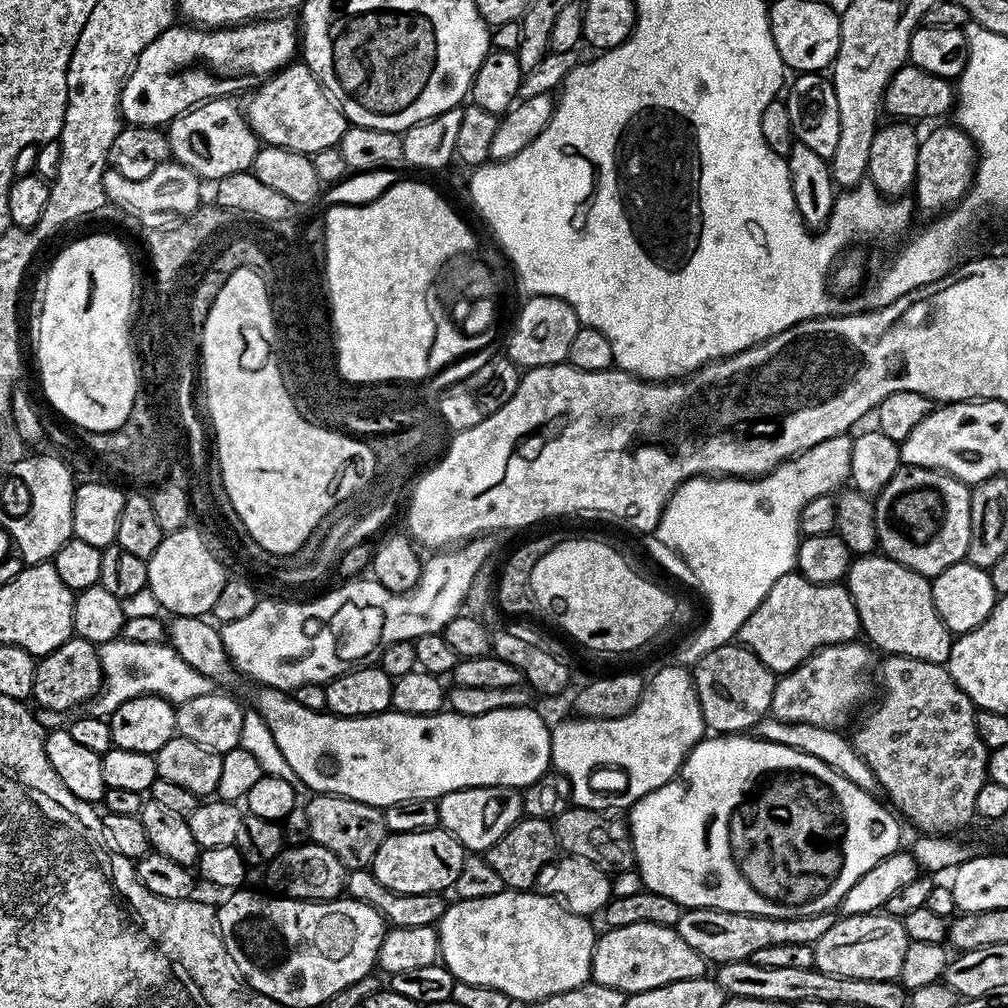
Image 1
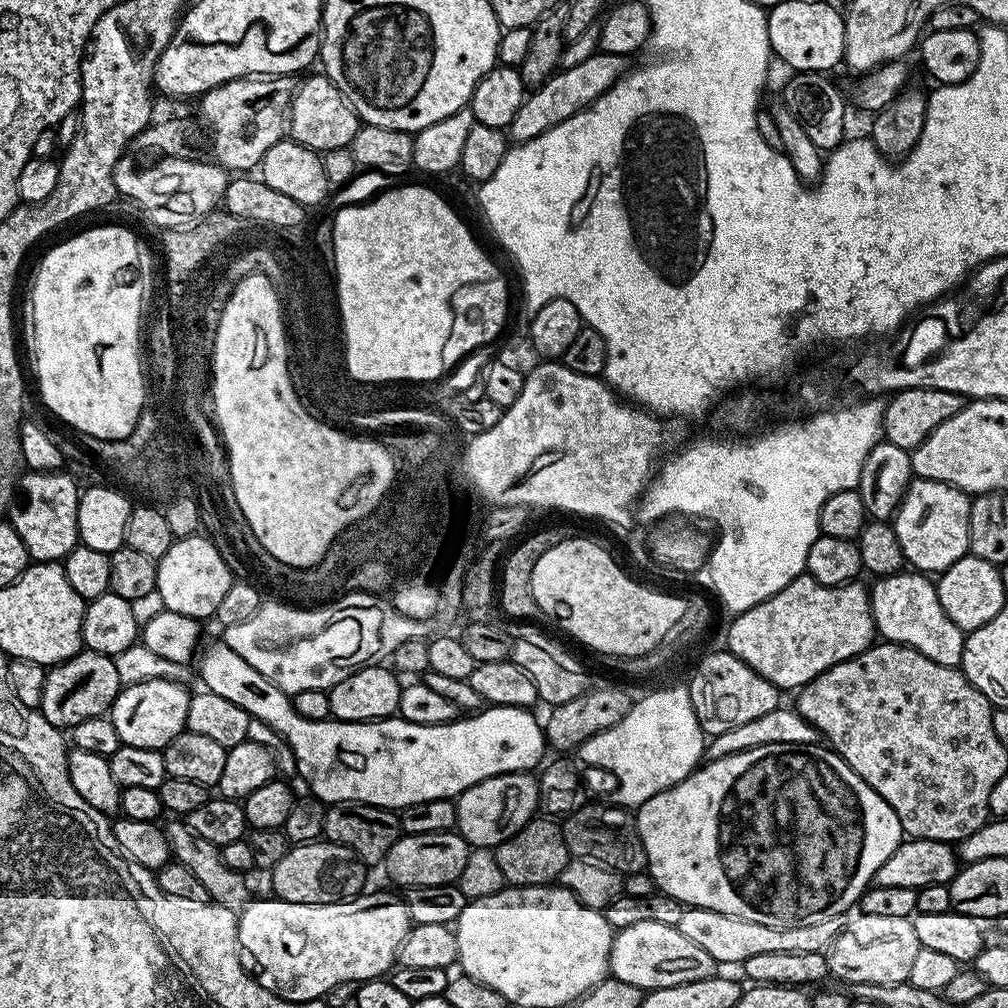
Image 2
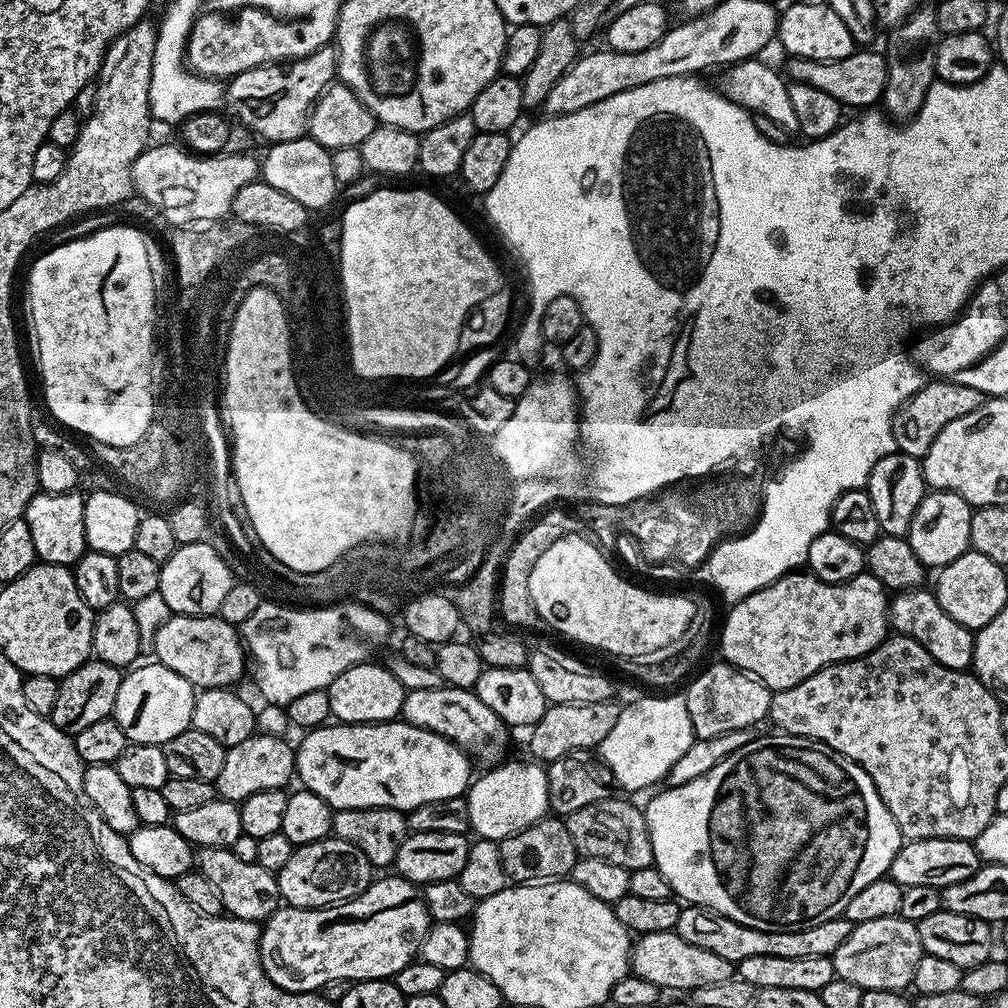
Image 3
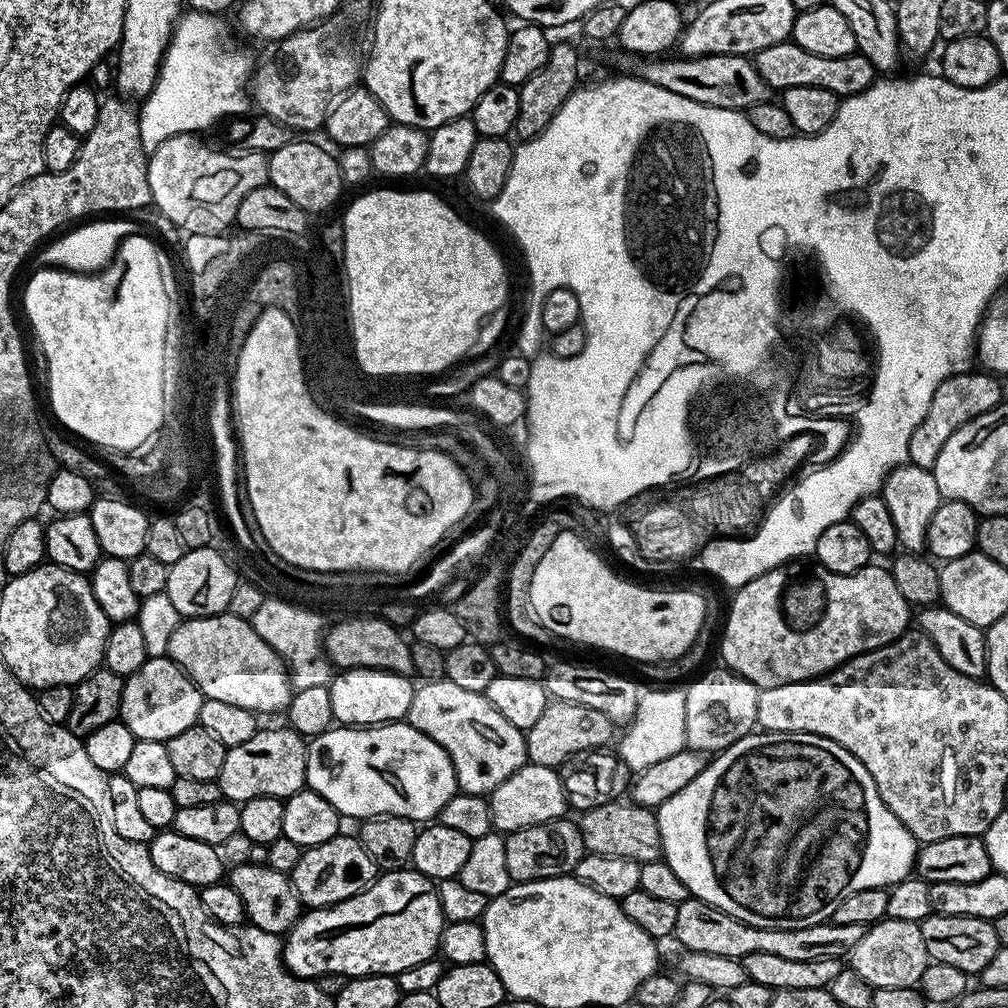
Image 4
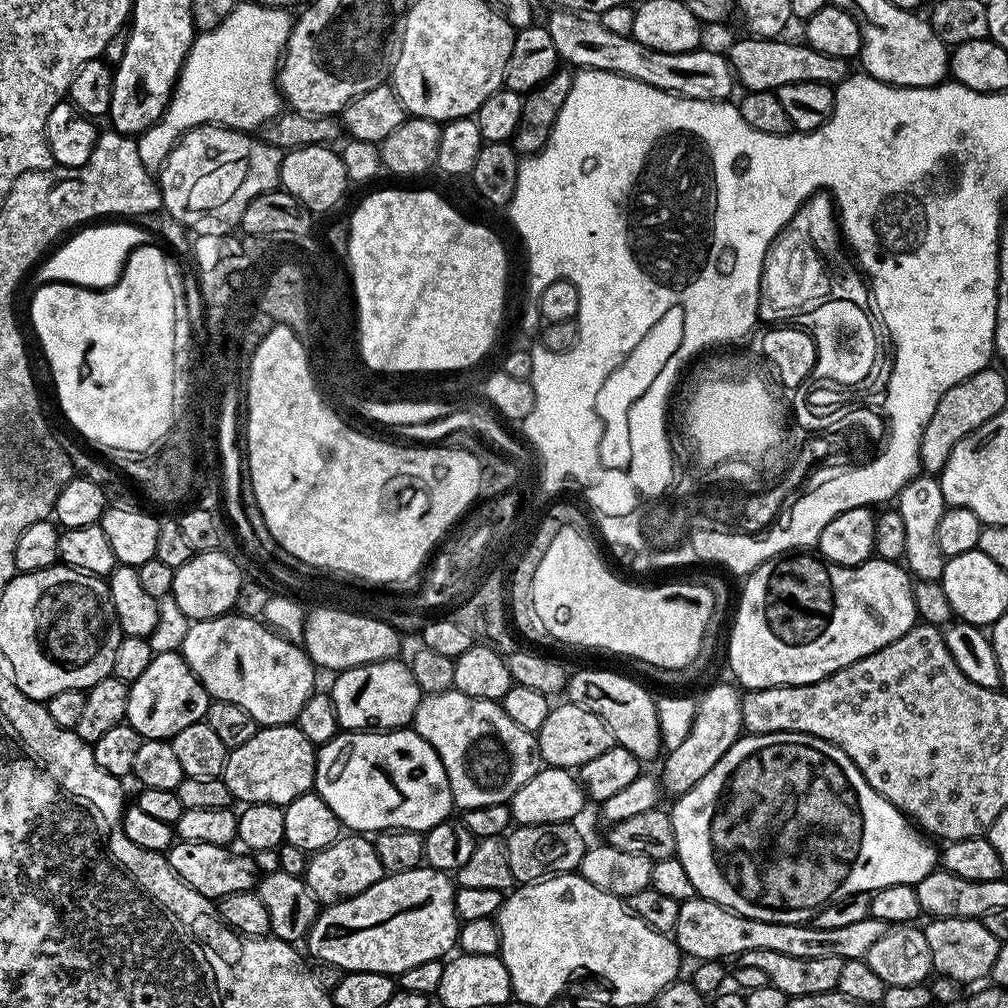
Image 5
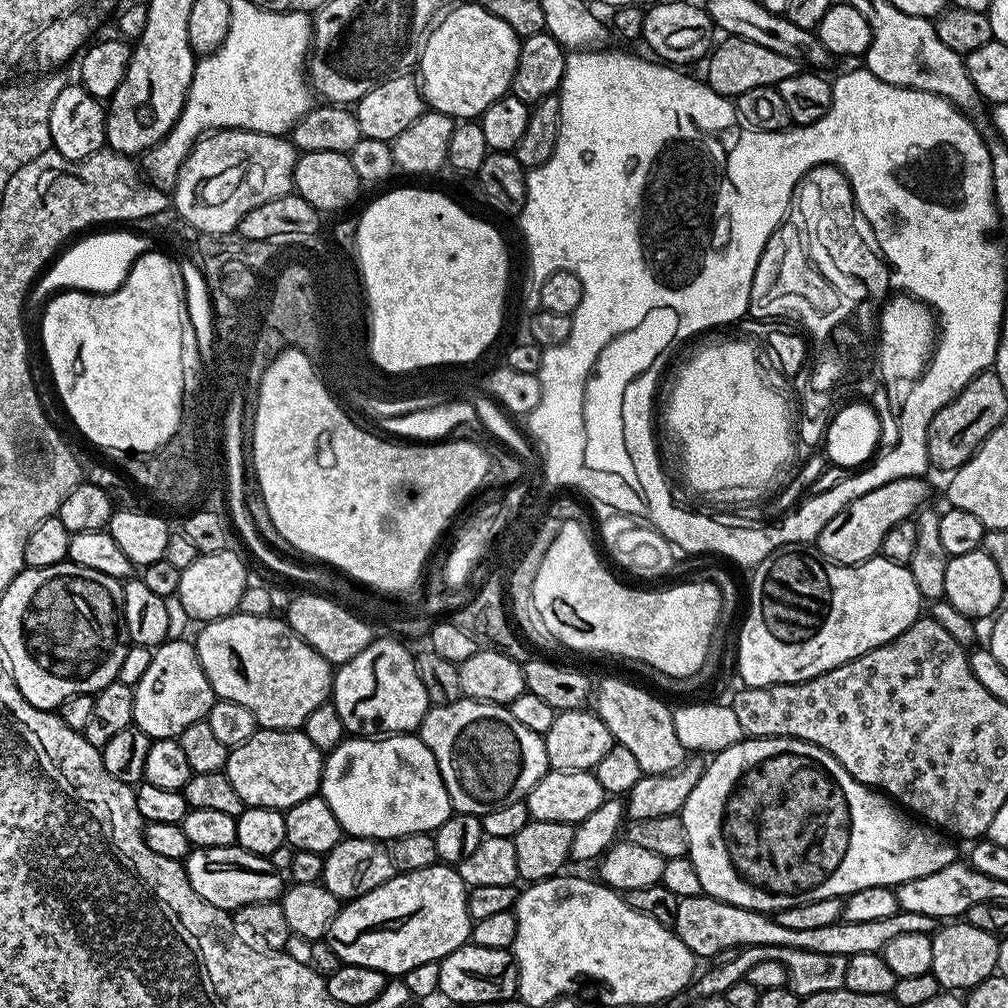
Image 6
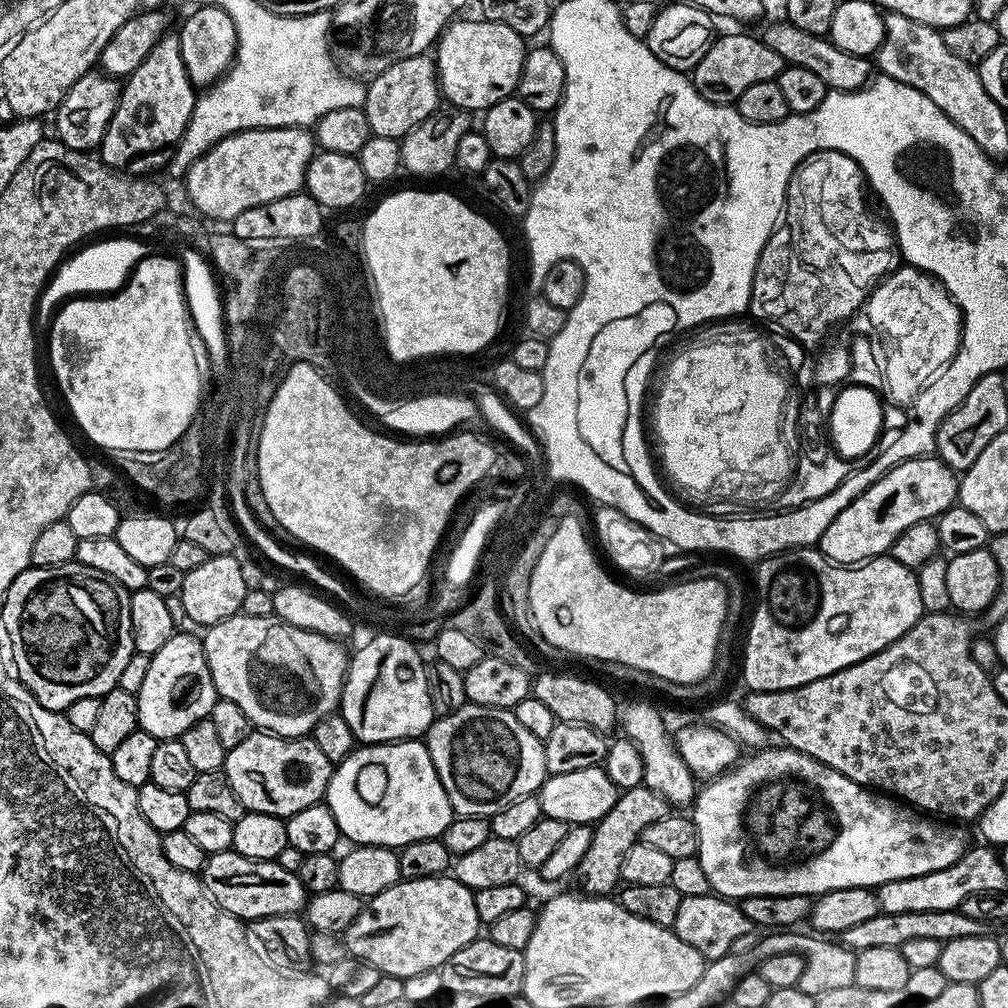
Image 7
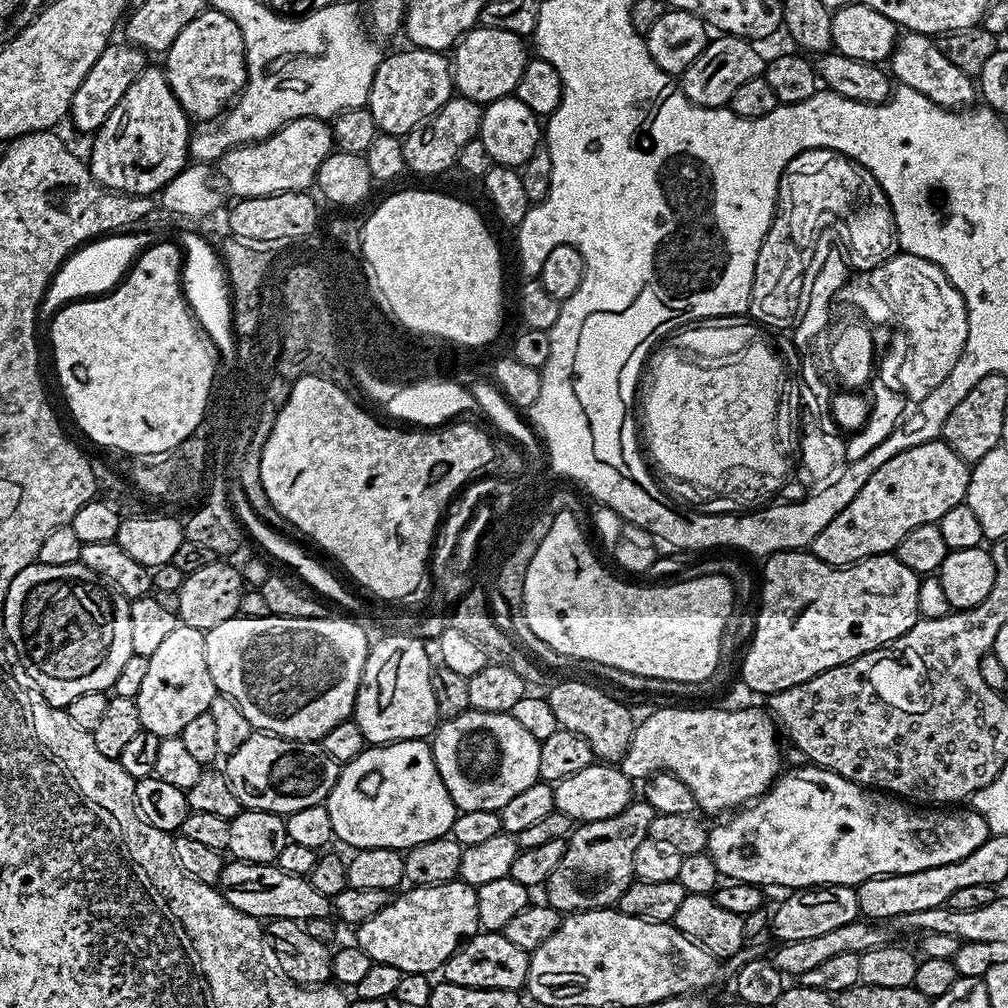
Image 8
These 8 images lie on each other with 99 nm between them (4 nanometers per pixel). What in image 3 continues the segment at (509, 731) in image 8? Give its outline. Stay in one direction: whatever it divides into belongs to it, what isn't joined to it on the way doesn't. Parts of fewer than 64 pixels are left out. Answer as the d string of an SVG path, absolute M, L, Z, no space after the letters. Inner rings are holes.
M443 686L438 689L409 691L404 697L402 720L405 724L425 728L442 738L446 738L452 744L457 744L458 747L463 748L468 753L469 757L475 758L477 761L480 759L484 766L495 765L503 757L500 755L503 754L504 747L508 744L508 735L510 735L509 729L498 718L498 714L494 714L494 710L490 710L490 706L484 705L482 698L478 698L475 691L467 688Z

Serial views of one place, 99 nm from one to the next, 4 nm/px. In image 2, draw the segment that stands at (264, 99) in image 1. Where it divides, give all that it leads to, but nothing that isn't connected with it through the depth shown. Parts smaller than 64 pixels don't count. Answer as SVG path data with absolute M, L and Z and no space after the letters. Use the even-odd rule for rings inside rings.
M307 76L303 77L304 81L299 81L286 113L286 128L291 139L321 154L349 147L354 134L358 134L362 127L359 114L350 107L347 98L340 93L338 86L334 86L334 82L330 82L328 76Z

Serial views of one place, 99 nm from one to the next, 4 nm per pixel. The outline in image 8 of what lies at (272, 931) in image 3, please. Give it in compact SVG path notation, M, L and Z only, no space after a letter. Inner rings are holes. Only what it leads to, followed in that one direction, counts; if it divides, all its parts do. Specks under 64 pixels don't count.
M457 878L445 884L412 886L355 929L355 947L378 964L398 966L401 974L443 969L444 964L469 938L481 931L476 888Z

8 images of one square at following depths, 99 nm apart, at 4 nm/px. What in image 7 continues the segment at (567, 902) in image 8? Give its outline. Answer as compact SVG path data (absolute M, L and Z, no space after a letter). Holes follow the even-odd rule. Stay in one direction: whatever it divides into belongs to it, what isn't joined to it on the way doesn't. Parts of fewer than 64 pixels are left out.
M643 786L623 789L617 795L611 810L601 820L597 820L592 828L590 847L587 848L586 854L582 854L582 860L575 868L574 880L584 887L581 889L585 893L594 896L611 893L608 891L621 883L620 871L622 858L626 858L626 850L638 843L642 830L646 830L650 822L658 822L658 818L666 818L669 815L670 805L666 798L662 798L662 794L654 794L654 790Z

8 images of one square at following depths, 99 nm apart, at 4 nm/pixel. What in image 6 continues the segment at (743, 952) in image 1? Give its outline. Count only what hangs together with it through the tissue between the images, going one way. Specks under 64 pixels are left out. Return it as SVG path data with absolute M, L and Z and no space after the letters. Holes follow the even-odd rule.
M685 896L678 902L678 918L675 933L677 938L692 951L697 958L715 958L722 950L731 948L745 949L797 948L814 950L814 954L842 954L850 957L854 954L883 953L886 942L899 938L901 934L933 933L938 927L937 917L913 912L895 912L890 918L878 918L874 922L846 922L839 919L830 926L817 926L814 930L789 930L778 926L778 922L767 912L746 910L730 902L722 902L713 896Z

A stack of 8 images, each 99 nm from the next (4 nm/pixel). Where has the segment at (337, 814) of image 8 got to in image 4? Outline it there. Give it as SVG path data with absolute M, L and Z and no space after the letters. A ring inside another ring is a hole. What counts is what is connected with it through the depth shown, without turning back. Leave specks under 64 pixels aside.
M406 722L333 726L320 736L311 737L307 746L307 787L326 798L344 818L401 816L432 822L458 791L454 766L446 750Z

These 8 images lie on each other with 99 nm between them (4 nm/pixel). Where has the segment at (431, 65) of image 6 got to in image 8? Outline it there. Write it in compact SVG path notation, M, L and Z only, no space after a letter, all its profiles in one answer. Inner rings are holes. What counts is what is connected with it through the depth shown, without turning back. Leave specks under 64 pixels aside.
M475 27L471 32L464 33L455 45L452 60L454 88L459 95L478 102L481 106L494 102L503 96L513 95L518 86L518 78L522 78L522 70L527 66L530 56L524 53L525 41L521 37L510 34L510 30L494 30L493 28Z

